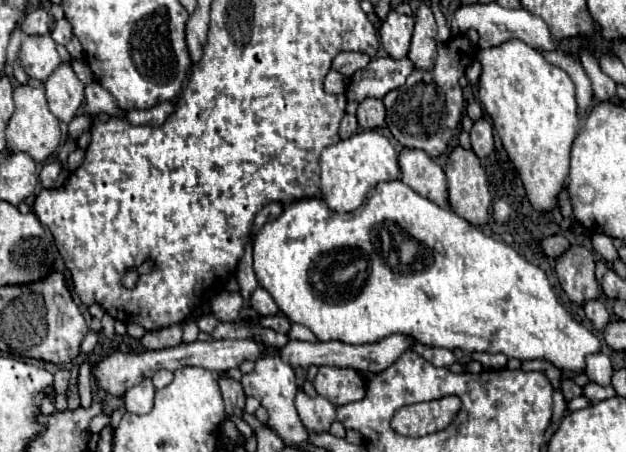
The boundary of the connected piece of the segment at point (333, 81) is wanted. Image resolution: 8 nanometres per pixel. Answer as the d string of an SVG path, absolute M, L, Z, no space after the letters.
M334 69L324 79L324 91L326 93L332 93L332 95L334 93L344 93L346 91L346 85L348 85L348 79L342 73L334 71Z

